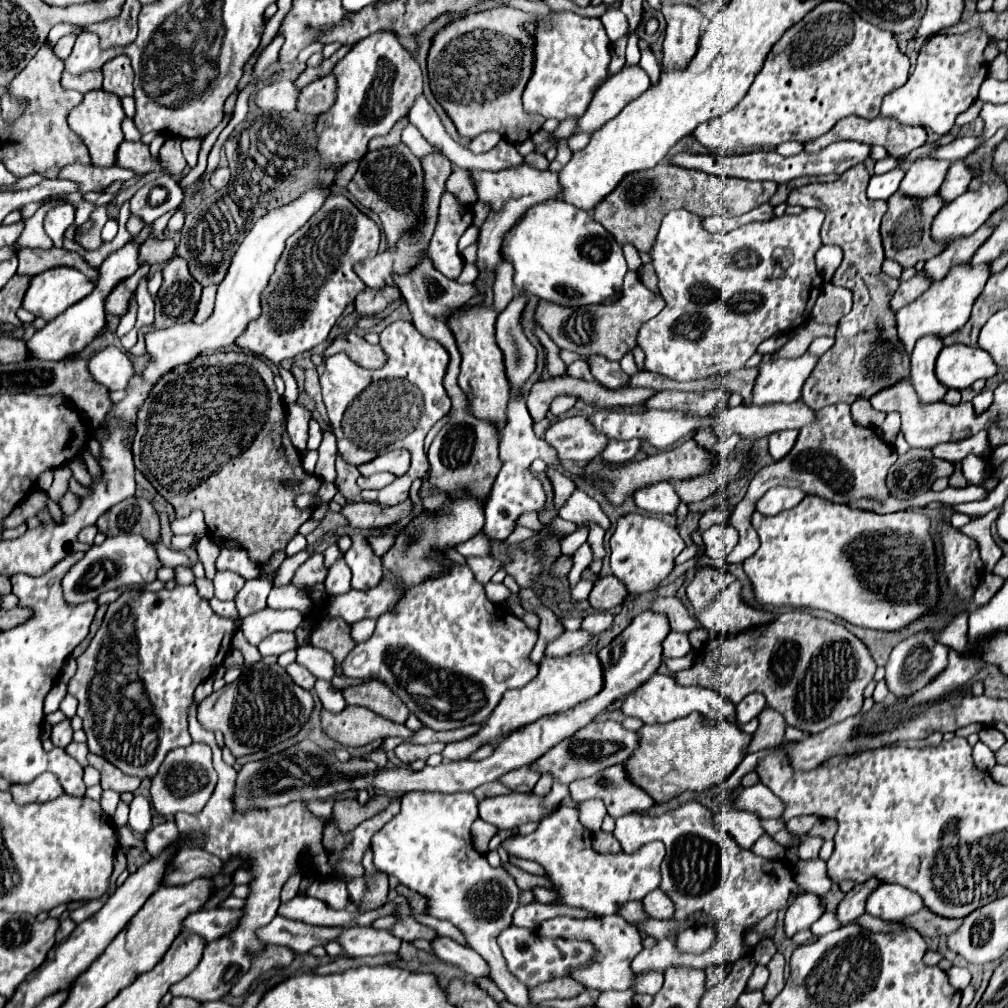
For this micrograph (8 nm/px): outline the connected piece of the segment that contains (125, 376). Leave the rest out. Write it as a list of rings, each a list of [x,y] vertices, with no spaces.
[[[108,346],[102,352],[94,354],[88,362],[88,368],[94,380],[110,390],[124,390],[128,380],[136,374],[130,356],[116,346]]]

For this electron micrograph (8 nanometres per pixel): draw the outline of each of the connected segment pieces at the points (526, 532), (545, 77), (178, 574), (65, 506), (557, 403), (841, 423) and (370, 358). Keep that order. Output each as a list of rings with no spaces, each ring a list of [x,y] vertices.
[[[516,526],[511,535],[504,540],[504,544],[520,543],[524,540],[532,538],[534,534],[536,534],[534,530],[530,530],[527,527]]]
[[[550,10],[526,22],[524,30],[534,40],[534,68],[522,94],[526,112],[558,120],[582,116],[594,92],[610,78],[610,38],[602,22],[598,18],[578,16],[576,12]]]
[[[179,566],[175,568],[175,580],[177,584],[188,585],[194,582],[195,576],[190,568]]]
[[[68,491],[60,501],[60,508],[64,514],[73,514],[79,506],[78,496]]]
[[[558,396],[558,398],[552,402],[550,412],[552,412],[554,416],[564,414],[564,412],[568,412],[568,410],[574,406],[574,402],[576,402],[576,398],[574,398],[574,396]]]
[[[832,404],[816,412],[820,418],[816,424],[804,426],[798,434],[798,440],[784,456],[782,460],[776,460],[774,464],[764,466],[762,470],[756,472],[756,476],[750,482],[750,488],[742,502],[734,506],[730,524],[738,530],[740,542],[738,546],[726,556],[728,564],[736,564],[752,556],[758,548],[758,534],[752,528],[752,514],[756,512],[756,502],[774,486],[788,486],[788,488],[798,488],[806,494],[816,494],[822,496],[830,502],[856,502],[862,498],[872,498],[876,502],[886,502],[890,492],[886,488],[886,474],[888,468],[898,460],[896,450],[884,442],[878,434],[876,428],[866,428],[858,426],[852,416],[850,416],[850,406],[848,404]]]
[[[354,332],[340,334],[330,344],[330,348],[324,352],[324,356],[332,356],[336,352],[348,354],[362,368],[382,368],[384,360],[388,358],[388,356],[384,356],[384,352],[382,352],[382,348],[378,344],[376,346],[368,344],[362,336],[358,336]]]

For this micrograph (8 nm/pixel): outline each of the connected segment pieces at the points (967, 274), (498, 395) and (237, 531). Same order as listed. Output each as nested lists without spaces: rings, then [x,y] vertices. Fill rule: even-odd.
[[[970,264],[954,266],[944,280],[930,284],[930,288],[918,300],[914,300],[912,304],[898,310],[898,338],[904,346],[904,350],[908,354],[912,354],[916,340],[920,340],[922,336],[932,334],[932,336],[944,338],[944,336],[956,332],[958,328],[962,328],[968,322],[970,308],[988,278],[990,278],[990,272],[988,272],[986,264],[974,266],[974,268]]]
[[[466,308],[462,314],[454,312],[450,316],[450,328],[456,336],[462,364],[460,364],[460,376],[458,386],[468,396],[468,410],[478,420],[492,420],[496,428],[504,428],[506,424],[506,406],[510,402],[510,384],[508,376],[504,374],[504,354],[500,352],[496,344],[496,312],[494,308]]]
[[[214,352],[214,354],[202,354],[192,364],[182,364],[180,368],[174,368],[172,372],[166,372],[154,386],[152,392],[148,394],[148,400],[140,406],[140,412],[136,414],[136,446],[132,446],[134,454],[134,464],[136,470],[140,470],[150,484],[158,490],[160,496],[164,496],[176,512],[176,518],[182,518],[190,514],[192,510],[202,510],[206,514],[206,526],[210,538],[220,538],[228,542],[238,542],[240,548],[244,548],[254,564],[266,564],[276,552],[286,550],[286,544],[298,534],[298,528],[312,516],[314,506],[302,510],[298,508],[296,496],[298,494],[316,494],[322,486],[322,480],[314,474],[308,474],[302,468],[302,456],[300,452],[292,446],[290,436],[286,432],[286,404],[276,392],[274,386],[274,372],[270,370],[268,364],[262,362],[260,356],[256,354],[244,354],[244,352]]]

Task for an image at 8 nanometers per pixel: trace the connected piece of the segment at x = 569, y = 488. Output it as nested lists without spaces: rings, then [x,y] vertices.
[[[548,470],[548,480],[552,482],[552,490],[554,490],[554,508],[558,510],[568,496],[576,490],[574,482],[570,478],[566,478],[564,474],[560,474],[558,470]]]

